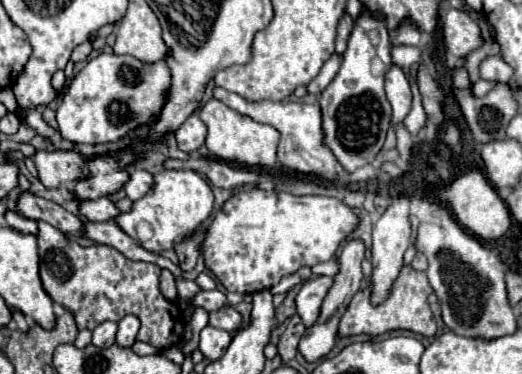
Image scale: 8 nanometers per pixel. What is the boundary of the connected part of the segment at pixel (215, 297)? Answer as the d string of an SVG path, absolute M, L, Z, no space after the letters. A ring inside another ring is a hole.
M201 290L195 298L193 298L193 304L195 306L201 306L205 308L207 312L213 312L213 310L221 310L225 304L227 304L227 298L223 292L219 290Z

